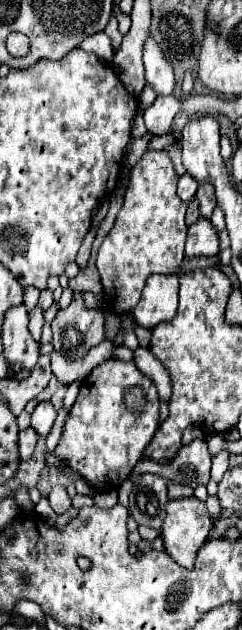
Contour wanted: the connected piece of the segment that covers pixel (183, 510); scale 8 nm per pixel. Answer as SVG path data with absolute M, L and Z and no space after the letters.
M197 498L171 500L163 522L161 538L165 552L183 568L191 568L199 548L207 542L213 528L213 518L205 502Z

